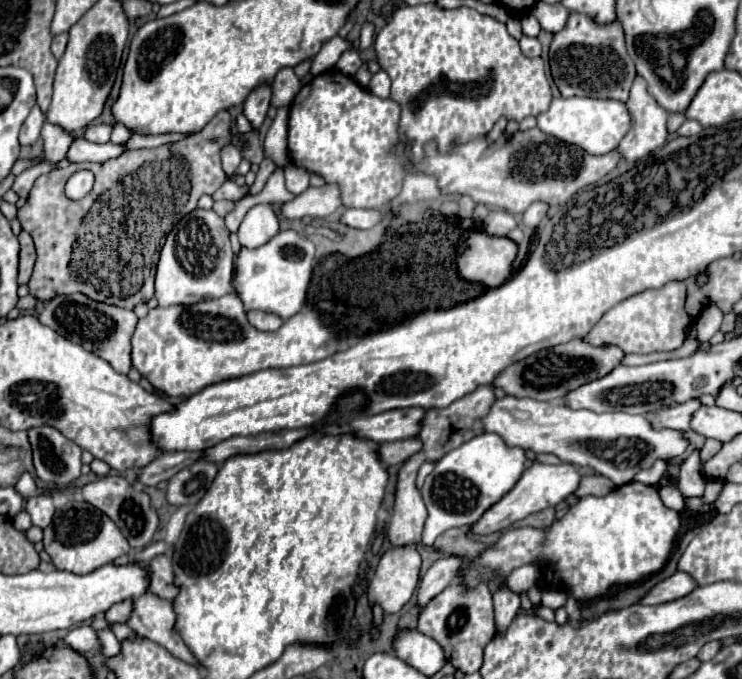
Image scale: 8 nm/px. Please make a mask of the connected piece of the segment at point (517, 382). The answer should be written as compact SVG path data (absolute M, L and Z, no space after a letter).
M584 337L572 339L570 343L562 343L558 347L542 349L518 363L512 363L494 379L494 385L500 387L506 395L514 395L518 399L530 397L536 401L560 401L566 391L574 391L574 387L582 387L582 383L592 383L594 379L606 377L616 365L620 365L624 351L620 347L594 347Z

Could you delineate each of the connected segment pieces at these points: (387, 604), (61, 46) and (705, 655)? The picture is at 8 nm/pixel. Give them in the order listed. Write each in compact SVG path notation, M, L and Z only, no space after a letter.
M414 545L386 549L368 587L370 603L378 603L386 613L398 613L418 585L420 563L422 559Z
M60 33L54 37L52 41L52 55L56 59L60 59L64 55L64 49L66 49L66 41L68 41L68 33Z
M710 641L710 643L706 643L700 651L698 651L698 655L696 655L696 659L700 659L700 661L710 661L710 659L714 659L714 655L720 651L720 641Z

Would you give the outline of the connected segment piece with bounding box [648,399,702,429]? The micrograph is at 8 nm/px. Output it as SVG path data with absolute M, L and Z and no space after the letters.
M688 401L684 405L676 405L676 407L668 407L668 409L660 409L660 411L652 411L648 413L648 421L656 427L656 429L690 429L690 419L694 415L694 411L700 407L700 401Z

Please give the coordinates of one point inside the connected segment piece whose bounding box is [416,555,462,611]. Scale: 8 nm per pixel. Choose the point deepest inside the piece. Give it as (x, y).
(441, 574)

